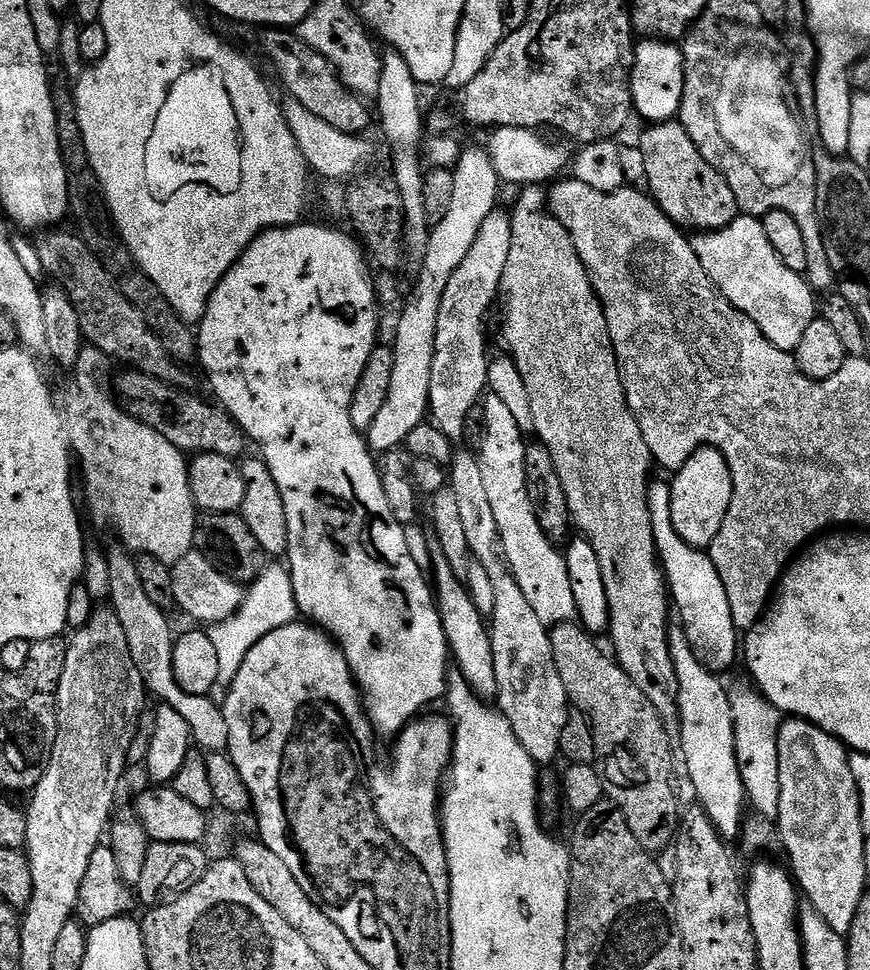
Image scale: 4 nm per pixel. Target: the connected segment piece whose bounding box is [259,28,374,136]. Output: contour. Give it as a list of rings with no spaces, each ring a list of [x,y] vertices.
[[[270,28],[259,34],[260,44],[264,47],[265,54],[272,59],[272,64],[276,67],[276,72],[280,75],[280,80],[291,99],[302,102],[302,106],[306,106],[310,114],[322,118],[322,122],[334,126],[334,130],[342,130],[342,134],[358,136],[367,133],[368,123],[371,120],[373,123],[374,120],[374,112],[369,101],[354,94],[342,83],[340,75],[327,58],[318,54],[318,50],[305,48],[295,31]]]

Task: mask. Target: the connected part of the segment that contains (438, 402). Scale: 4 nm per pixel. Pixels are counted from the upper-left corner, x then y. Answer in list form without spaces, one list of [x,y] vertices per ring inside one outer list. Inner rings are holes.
[[[503,210],[492,212],[490,218],[482,222],[482,227],[478,230],[478,238],[474,238],[474,246],[470,246],[462,266],[454,270],[450,282],[446,285],[446,294],[442,294],[442,306],[438,310],[438,330],[434,338],[434,362],[430,370],[428,410],[431,423],[453,442],[463,441],[466,414],[470,414],[470,410],[477,407],[485,395],[484,387],[488,384],[488,344],[484,341],[484,319],[487,318],[492,303],[501,295],[500,283],[502,274],[506,270],[506,258],[510,258],[511,241],[511,215]]]

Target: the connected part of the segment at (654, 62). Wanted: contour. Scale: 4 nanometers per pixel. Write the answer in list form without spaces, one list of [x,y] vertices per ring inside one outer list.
[[[644,38],[635,45],[634,59],[630,64],[632,73],[632,106],[637,117],[641,116],[648,124],[661,124],[675,120],[680,115],[682,94],[684,93],[684,53],[681,45],[664,38]]]

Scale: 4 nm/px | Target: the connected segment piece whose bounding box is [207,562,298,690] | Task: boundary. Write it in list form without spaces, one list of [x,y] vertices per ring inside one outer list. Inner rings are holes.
[[[272,562],[260,573],[257,580],[252,581],[244,593],[244,601],[240,603],[239,610],[230,618],[211,625],[207,629],[210,642],[214,642],[214,650],[218,653],[218,682],[216,688],[227,690],[234,682],[246,654],[270,630],[278,630],[287,624],[297,623],[298,609],[294,598],[291,571],[283,563]],[[281,564],[281,565],[280,565]]]

